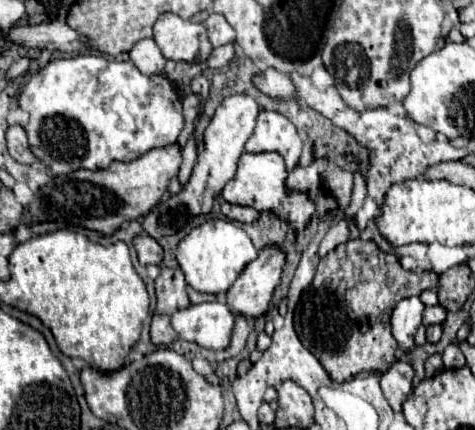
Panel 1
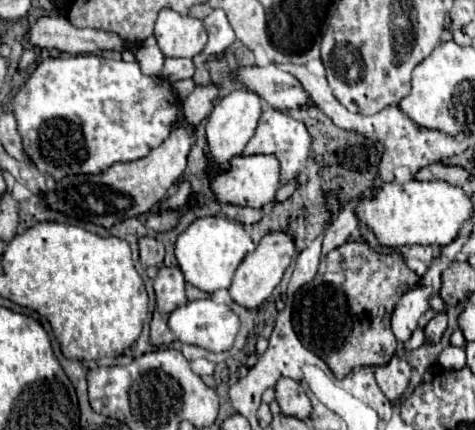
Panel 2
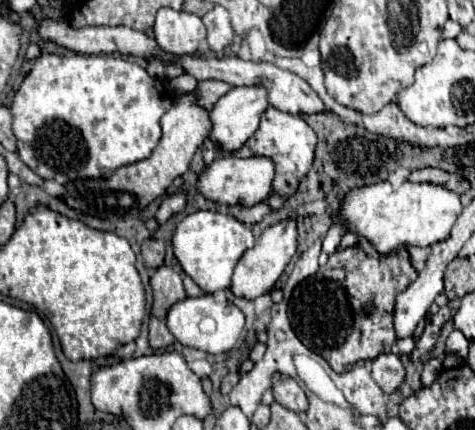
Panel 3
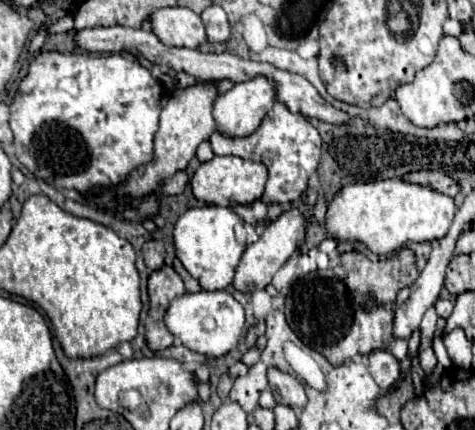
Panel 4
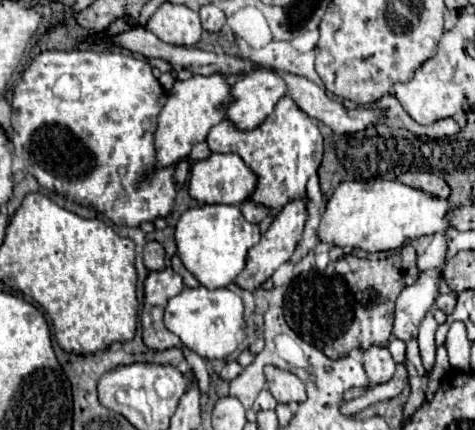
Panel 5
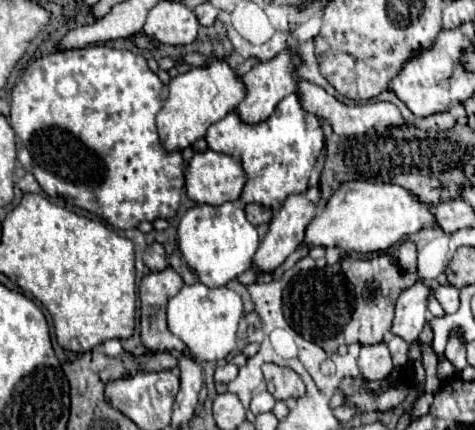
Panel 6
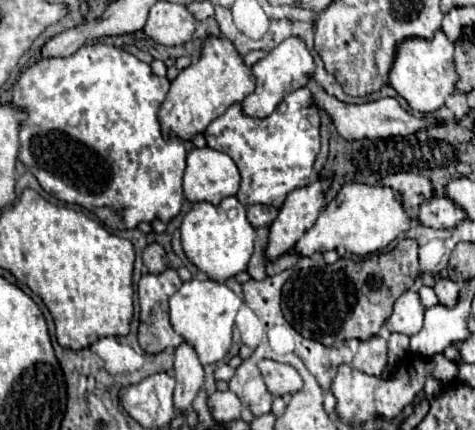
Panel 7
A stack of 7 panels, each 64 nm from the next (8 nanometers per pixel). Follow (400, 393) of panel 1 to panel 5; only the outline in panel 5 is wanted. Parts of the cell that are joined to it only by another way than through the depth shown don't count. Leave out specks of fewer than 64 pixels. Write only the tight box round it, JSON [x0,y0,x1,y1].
[364,346,396,384]

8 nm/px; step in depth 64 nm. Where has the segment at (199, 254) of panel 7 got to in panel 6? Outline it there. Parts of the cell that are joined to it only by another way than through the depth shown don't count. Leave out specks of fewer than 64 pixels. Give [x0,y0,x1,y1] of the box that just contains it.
[178,202,258,288]

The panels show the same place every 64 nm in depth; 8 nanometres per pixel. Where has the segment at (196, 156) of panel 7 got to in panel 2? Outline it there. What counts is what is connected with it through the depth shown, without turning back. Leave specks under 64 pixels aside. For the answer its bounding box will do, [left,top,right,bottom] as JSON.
[210,156,280,208]

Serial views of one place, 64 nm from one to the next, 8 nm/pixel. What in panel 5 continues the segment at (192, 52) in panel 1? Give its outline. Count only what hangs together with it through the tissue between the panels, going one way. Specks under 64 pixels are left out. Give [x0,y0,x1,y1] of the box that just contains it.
[144,2,202,46]

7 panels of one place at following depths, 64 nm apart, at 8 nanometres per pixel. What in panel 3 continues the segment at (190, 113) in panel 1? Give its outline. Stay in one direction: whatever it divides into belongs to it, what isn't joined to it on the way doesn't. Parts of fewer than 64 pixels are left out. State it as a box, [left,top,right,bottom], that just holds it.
[196,80,232,110]

